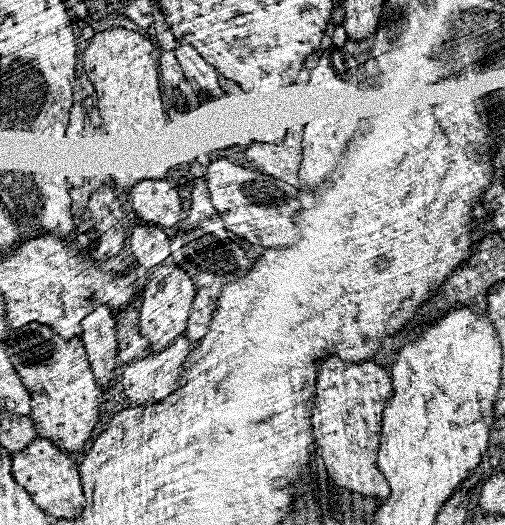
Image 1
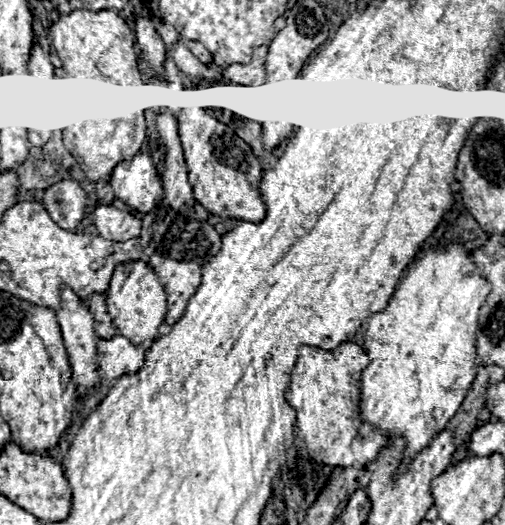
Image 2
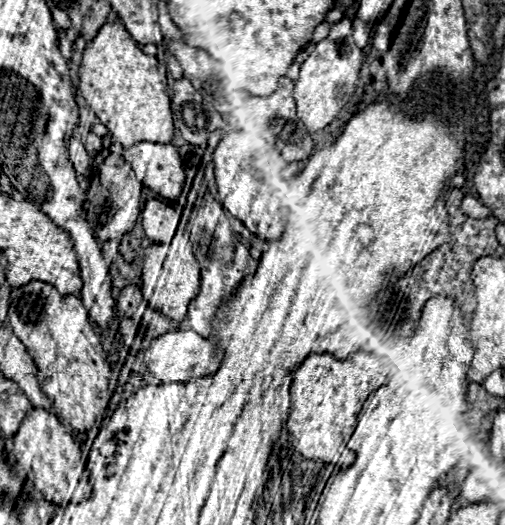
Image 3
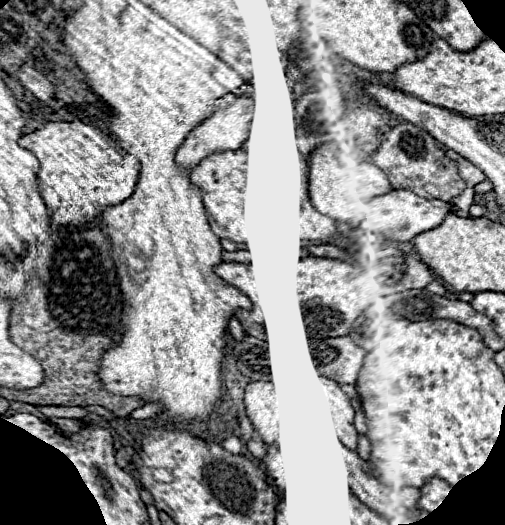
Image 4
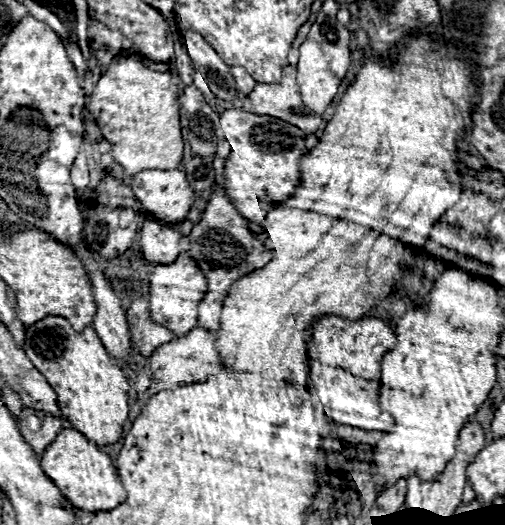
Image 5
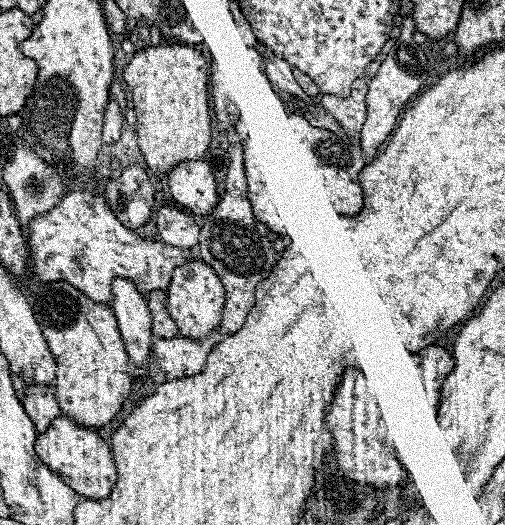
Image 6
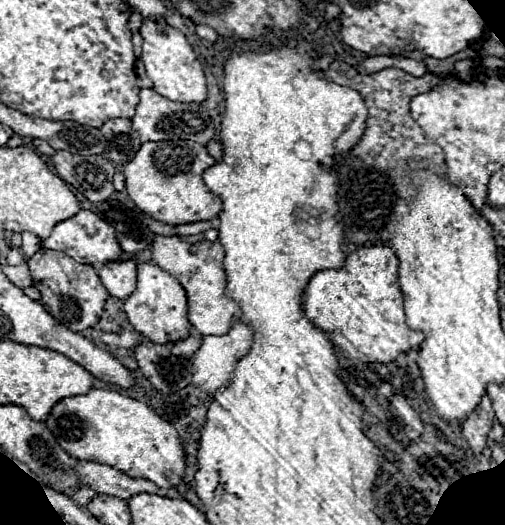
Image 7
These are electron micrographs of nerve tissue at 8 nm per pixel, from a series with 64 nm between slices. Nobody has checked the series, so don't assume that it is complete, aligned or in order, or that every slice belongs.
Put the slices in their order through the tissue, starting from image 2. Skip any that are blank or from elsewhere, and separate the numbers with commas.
2, 6, 1, 5, 3, 7, 4

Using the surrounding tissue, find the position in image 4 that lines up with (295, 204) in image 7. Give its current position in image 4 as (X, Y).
(150, 276)

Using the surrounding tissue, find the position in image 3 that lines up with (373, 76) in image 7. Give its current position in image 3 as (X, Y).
(471, 217)

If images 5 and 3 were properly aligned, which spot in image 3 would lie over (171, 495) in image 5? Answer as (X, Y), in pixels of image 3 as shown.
(143, 491)

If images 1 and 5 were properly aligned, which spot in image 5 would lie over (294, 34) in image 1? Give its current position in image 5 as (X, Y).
(283, 13)

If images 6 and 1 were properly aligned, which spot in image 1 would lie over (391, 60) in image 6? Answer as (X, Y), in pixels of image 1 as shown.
(324, 68)

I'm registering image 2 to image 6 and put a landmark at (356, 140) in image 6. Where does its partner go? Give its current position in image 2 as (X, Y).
(257, 139)

